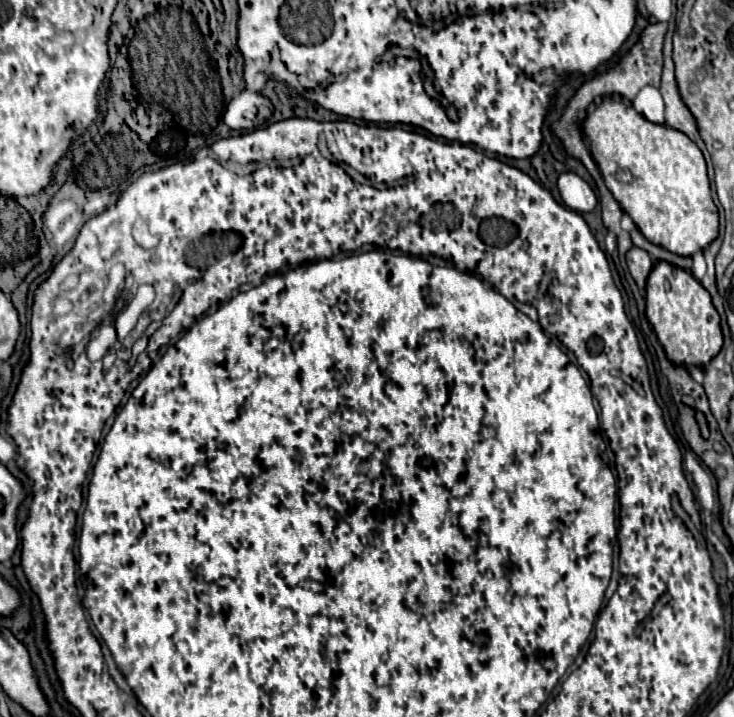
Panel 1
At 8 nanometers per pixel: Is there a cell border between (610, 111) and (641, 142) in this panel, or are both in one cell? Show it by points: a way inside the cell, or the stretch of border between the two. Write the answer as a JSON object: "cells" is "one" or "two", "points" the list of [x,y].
{"cells":"one","points":[[639,143]]}

